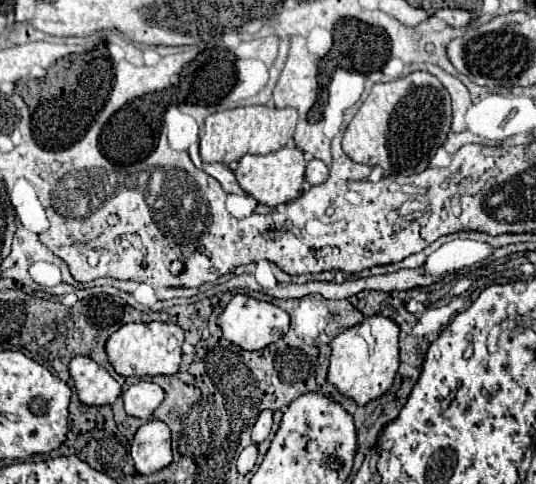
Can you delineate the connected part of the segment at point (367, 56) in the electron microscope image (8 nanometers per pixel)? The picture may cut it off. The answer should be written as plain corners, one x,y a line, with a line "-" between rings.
346,19
336,23
334,27
334,47
330,49
328,57
324,59
324,65
330,69
348,69
348,71
360,71
360,73
372,73
384,67
386,59
390,55
390,45
384,29
368,25
364,21

